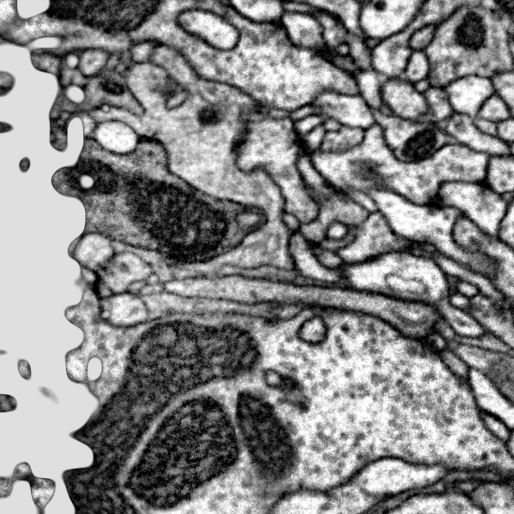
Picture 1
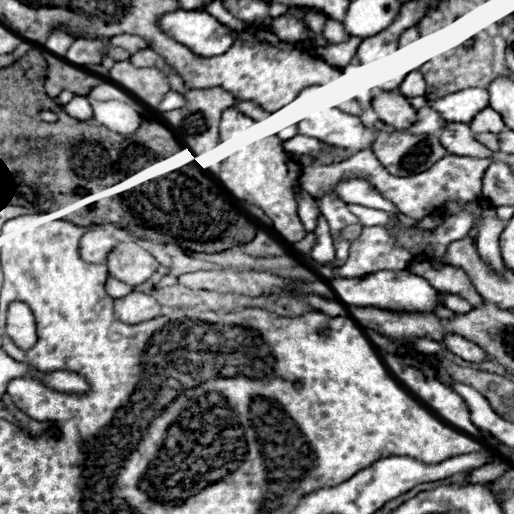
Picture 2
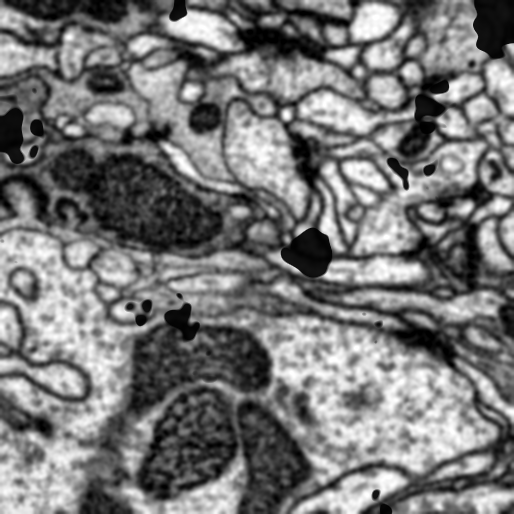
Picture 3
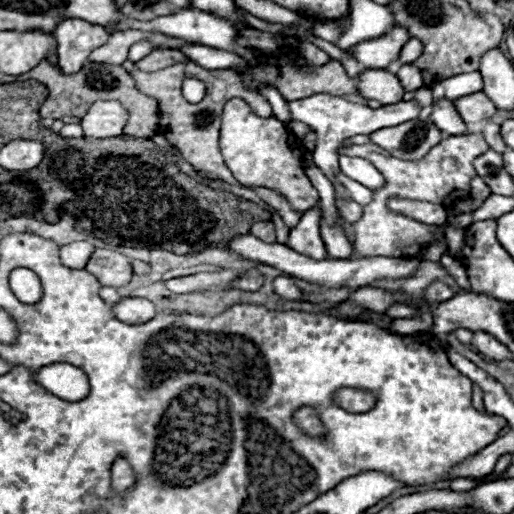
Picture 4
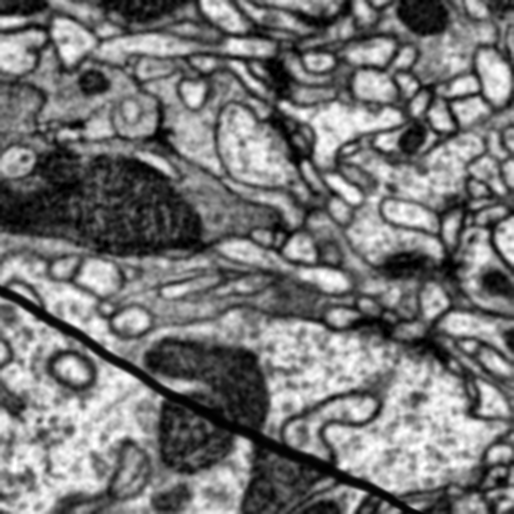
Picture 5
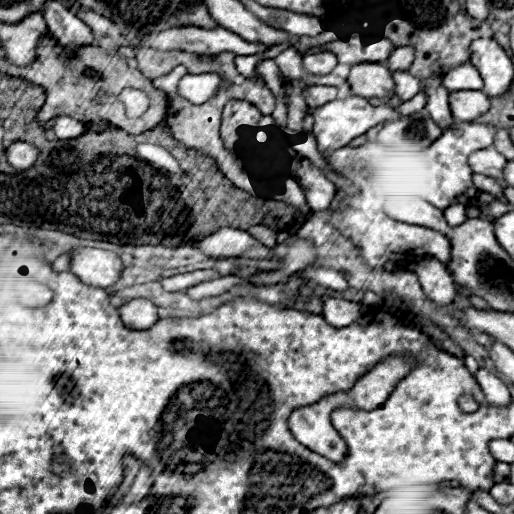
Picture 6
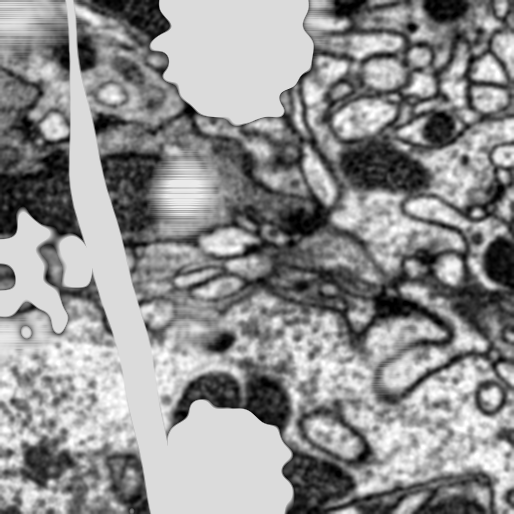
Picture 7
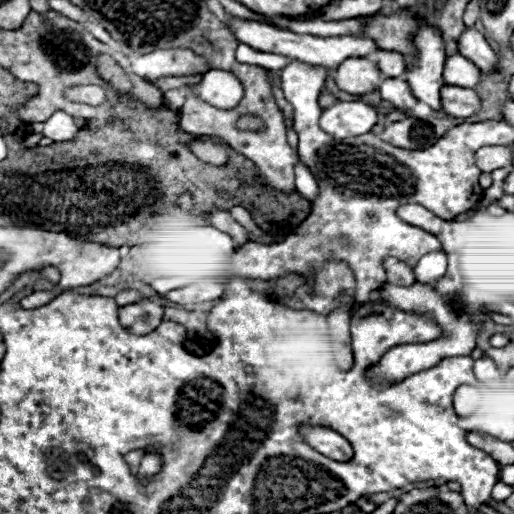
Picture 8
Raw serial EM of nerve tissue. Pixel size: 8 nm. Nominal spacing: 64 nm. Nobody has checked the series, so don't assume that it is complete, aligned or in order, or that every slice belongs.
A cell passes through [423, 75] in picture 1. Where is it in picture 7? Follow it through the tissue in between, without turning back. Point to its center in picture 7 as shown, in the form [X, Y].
[424, 84]

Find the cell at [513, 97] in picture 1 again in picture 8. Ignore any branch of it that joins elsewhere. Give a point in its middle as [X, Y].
[473, 45]

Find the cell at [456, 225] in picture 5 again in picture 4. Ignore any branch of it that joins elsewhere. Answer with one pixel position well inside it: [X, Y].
[455, 237]

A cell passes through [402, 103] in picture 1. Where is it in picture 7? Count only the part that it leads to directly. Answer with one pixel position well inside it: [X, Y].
[382, 74]

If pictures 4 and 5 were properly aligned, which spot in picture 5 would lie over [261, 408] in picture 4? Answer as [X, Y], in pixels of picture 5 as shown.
[254, 421]

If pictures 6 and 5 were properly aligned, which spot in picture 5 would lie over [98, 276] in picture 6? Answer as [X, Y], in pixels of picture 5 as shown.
[93, 286]

